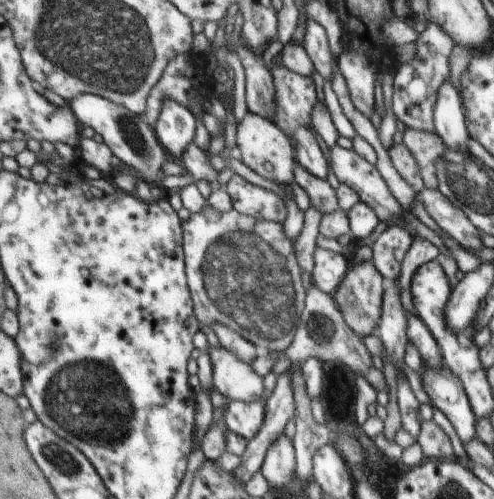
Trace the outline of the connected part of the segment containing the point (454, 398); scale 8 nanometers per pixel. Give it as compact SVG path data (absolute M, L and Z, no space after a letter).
M444 365L439 368L426 368L421 375L423 381L423 389L431 399L431 403L451 421L459 435L463 445L468 440L477 437L475 428L475 413L472 411L468 396L466 395L462 382L455 376L455 373Z

